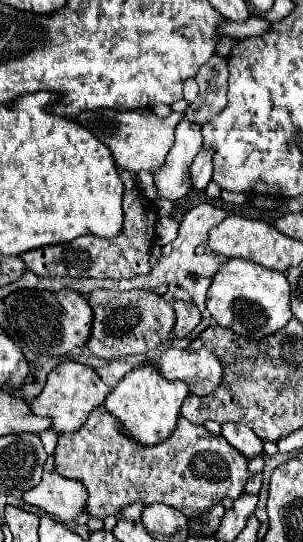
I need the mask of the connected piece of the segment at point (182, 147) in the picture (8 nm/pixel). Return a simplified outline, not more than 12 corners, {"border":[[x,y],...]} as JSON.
{"border":[[182,118],[160,172],[158,198],[190,190],[188,168],[202,150],[202,125]]}

